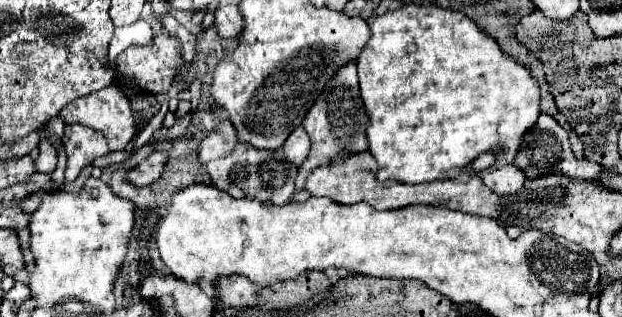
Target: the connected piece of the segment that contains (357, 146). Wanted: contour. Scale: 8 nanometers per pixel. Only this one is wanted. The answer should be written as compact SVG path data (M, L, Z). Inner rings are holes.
M348 61L328 81L328 85L318 95L316 103L312 105L312 109L308 111L308 115L306 115L306 119L302 123L302 127L306 129L306 133L312 139L312 149L310 149L310 155L306 157L306 161L302 163L300 171L298 171L296 191L302 191L304 189L306 175L312 169L322 167L322 165L332 163L332 161L338 161L336 159L338 155L354 155L354 153L366 151L366 121L368 121L368 115L364 113L360 91L358 91L356 63L354 61Z

